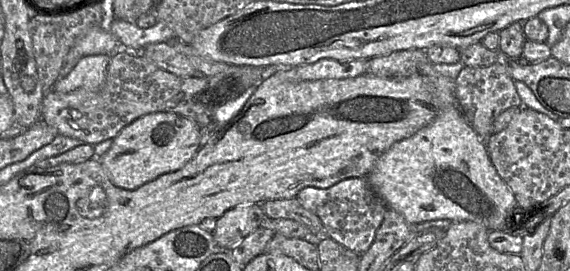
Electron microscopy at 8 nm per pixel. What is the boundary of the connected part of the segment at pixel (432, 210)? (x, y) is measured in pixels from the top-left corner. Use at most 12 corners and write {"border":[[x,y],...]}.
{"border":[[428,62],[435,118],[365,178],[410,225],[504,231],[517,201]]}

